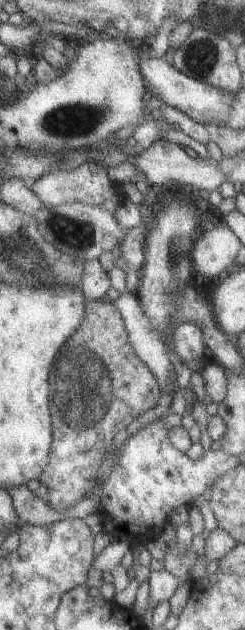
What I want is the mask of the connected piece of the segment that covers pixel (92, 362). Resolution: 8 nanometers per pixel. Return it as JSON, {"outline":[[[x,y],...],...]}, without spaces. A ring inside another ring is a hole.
{"outline":[[[86,301],[81,325],[61,346],[59,352],[48,374],[51,443],[46,466],[37,478],[39,484],[46,486],[46,493],[41,499],[57,511],[72,507],[91,492],[102,457],[112,448],[111,440],[114,435],[124,430],[139,414],[155,407],[161,397],[158,381],[135,355],[128,342],[120,313],[111,301]]]}

